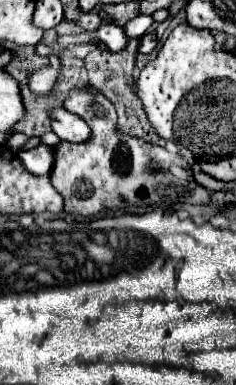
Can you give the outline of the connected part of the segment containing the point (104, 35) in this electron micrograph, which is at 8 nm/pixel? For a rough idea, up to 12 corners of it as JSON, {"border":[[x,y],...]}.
{"border":[[104,23],[96,31],[110,51],[124,49],[128,41],[124,29]]}

